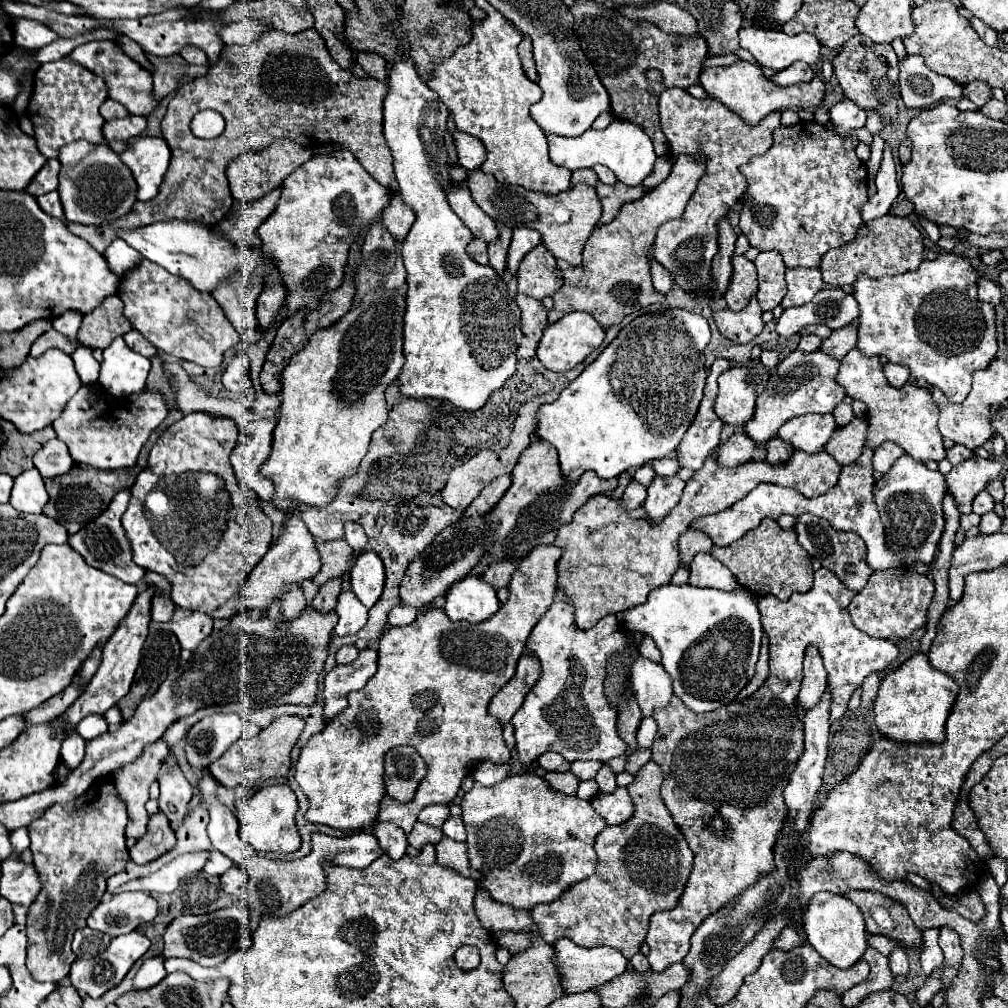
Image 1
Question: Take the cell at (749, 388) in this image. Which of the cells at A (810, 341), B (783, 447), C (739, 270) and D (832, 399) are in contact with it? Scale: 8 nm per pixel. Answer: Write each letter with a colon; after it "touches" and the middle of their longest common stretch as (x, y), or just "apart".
A: apart
B: apart
C: apart
D: touches (756, 400)

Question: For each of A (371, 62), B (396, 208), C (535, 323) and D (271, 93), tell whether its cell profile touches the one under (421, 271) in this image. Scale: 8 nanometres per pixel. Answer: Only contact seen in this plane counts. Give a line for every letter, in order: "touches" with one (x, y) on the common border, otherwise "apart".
A: touches (386, 71)
B: touches (412, 209)
C: touches (520, 316)
D: touches (385, 139)

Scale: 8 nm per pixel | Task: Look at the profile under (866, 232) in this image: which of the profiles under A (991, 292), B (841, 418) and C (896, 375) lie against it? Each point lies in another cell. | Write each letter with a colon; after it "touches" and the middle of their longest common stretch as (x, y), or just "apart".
A: apart
B: apart
C: apart

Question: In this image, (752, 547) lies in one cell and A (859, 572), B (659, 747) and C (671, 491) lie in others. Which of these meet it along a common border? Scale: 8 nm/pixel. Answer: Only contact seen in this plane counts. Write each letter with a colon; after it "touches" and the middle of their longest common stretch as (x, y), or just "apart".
A: touches (800, 544)
B: touches (792, 594)
C: apart

